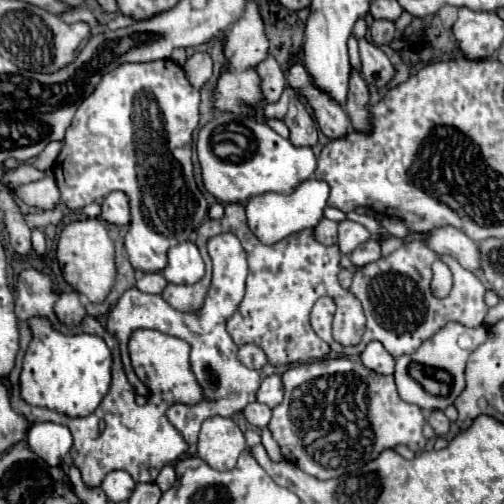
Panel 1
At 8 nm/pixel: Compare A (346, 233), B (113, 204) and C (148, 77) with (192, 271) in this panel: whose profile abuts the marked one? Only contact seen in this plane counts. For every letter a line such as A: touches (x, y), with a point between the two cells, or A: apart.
A: apart
B: apart
C: touches (170, 248)

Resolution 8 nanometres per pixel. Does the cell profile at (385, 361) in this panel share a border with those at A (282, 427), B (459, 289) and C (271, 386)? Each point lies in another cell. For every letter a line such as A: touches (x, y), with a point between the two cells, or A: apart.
A: touches (373, 370)
B: touches (381, 344)
C: apart

